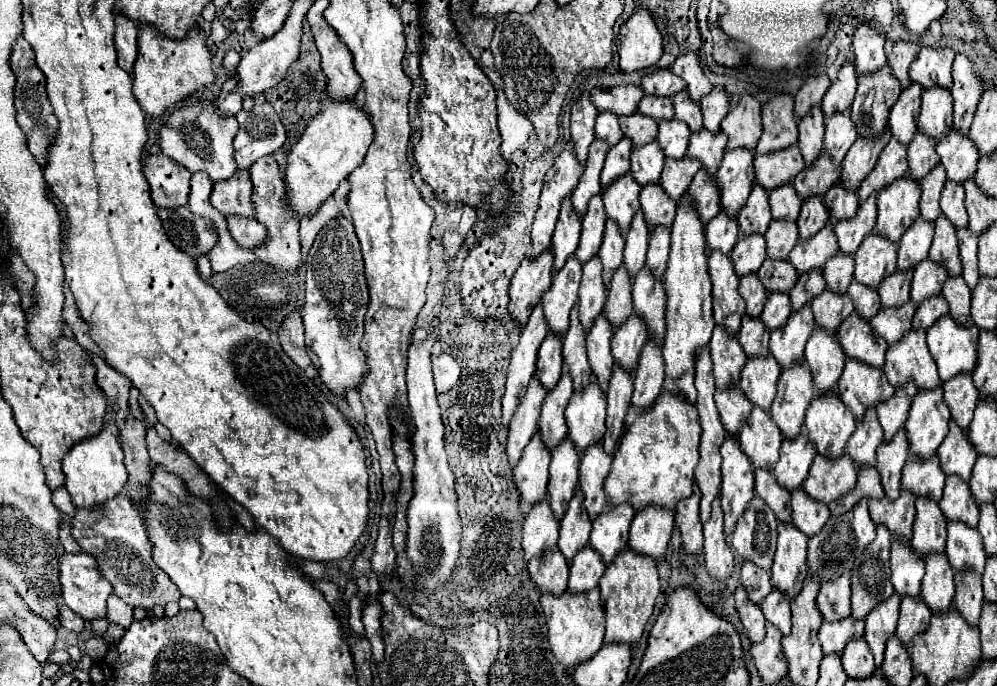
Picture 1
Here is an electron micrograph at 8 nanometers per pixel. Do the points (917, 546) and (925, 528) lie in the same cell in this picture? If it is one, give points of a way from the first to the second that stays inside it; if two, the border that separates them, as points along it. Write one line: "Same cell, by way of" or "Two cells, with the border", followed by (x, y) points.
Same cell, by way of (922, 537)

